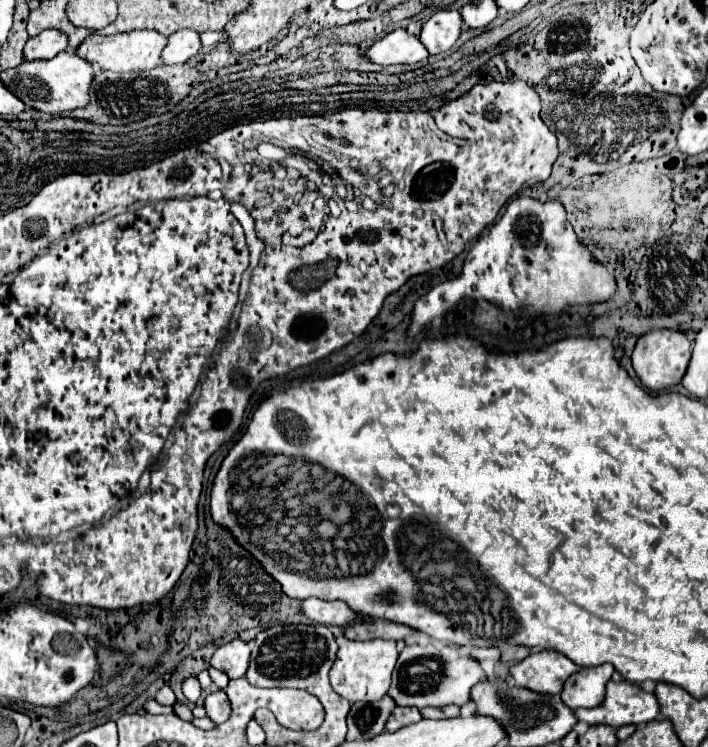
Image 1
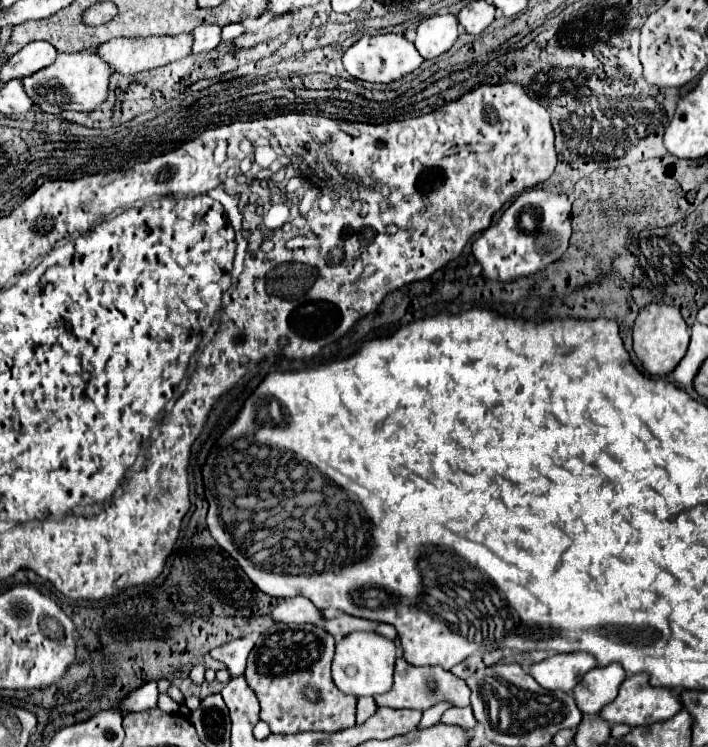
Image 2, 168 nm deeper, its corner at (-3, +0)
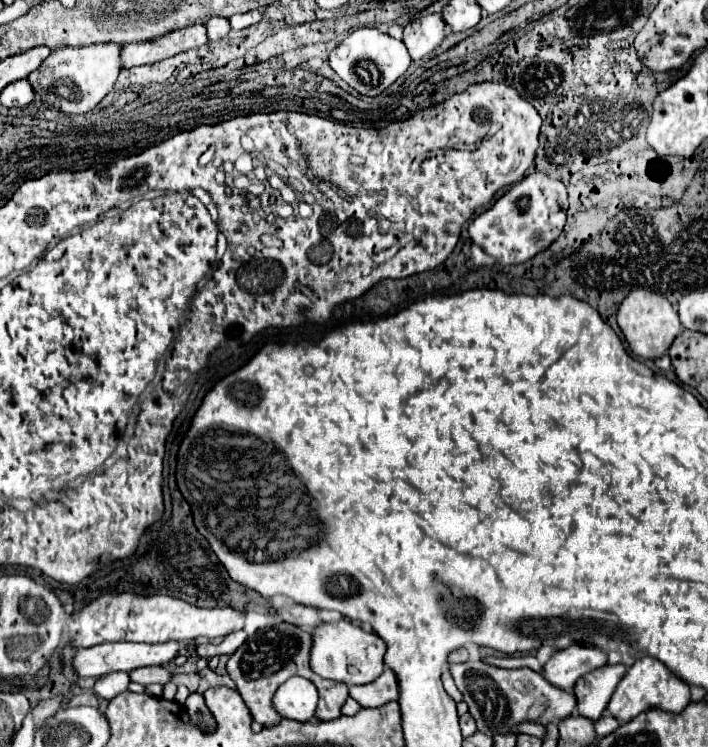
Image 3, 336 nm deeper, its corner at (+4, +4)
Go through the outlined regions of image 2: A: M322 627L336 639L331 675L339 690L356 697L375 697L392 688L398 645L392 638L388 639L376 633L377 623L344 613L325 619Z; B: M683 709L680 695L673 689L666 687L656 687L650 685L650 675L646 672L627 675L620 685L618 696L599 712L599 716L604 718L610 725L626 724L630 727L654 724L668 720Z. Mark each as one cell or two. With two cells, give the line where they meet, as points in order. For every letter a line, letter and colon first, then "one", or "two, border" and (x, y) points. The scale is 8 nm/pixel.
A: two, border (375, 631), (350, 631), (336, 640)
B: one

